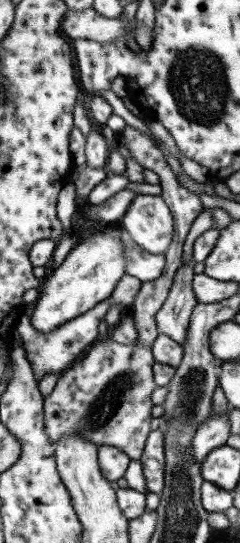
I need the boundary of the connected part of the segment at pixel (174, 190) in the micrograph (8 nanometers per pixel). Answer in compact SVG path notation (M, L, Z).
M129 125L117 135L117 142L123 142L135 162L142 168L153 171L159 177L160 197L165 201L172 216L172 241L164 252L165 265L161 277L155 281L141 283L139 292L131 303L132 318L137 332L135 345L105 341L94 342L65 371L58 375L51 392L43 398L43 423L50 446L65 433L79 433L93 444L114 446L124 452L130 460L139 460L150 430L150 411L153 407L149 395L156 387L152 377L151 344L158 336L155 314L163 305L171 287L174 272L180 266L181 246L191 223L203 210L198 196L191 194L176 180L161 151L143 135Z

